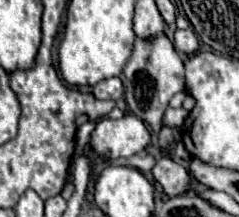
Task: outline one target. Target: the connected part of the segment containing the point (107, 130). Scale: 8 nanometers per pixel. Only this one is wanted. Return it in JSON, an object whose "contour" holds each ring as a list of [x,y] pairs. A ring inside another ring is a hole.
{"contour":[[[124,115],[122,119],[98,119],[98,125],[90,137],[90,147],[100,155],[118,159],[142,153],[152,141],[152,135],[142,119]]]}

